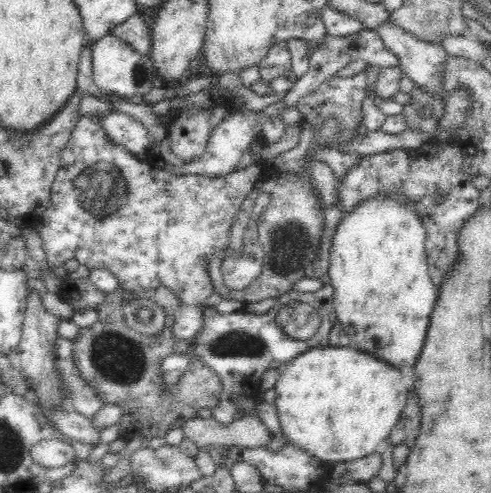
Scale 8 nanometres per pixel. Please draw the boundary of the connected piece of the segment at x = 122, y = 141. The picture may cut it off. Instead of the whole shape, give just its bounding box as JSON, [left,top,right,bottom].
[98,111,151,158]

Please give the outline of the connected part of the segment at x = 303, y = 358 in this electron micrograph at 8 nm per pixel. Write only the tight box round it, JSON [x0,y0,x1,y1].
[274,345,409,466]

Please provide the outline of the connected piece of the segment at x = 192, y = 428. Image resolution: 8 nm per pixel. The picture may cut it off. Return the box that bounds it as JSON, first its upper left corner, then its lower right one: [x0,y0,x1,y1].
[182,413,270,448]

